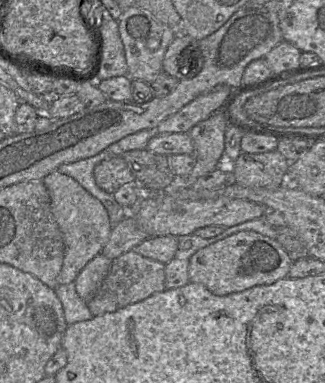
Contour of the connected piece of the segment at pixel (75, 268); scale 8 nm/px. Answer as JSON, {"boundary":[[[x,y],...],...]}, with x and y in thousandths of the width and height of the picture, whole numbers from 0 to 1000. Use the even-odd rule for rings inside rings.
{"boundary":[[[172,444],[135,462],[129,473],[148,496],[157,554],[197,627],[194,692],[175,723],[178,742],[197,744],[231,734],[262,692],[311,661],[335,627],[345,585],[320,535],[228,465]]]}

